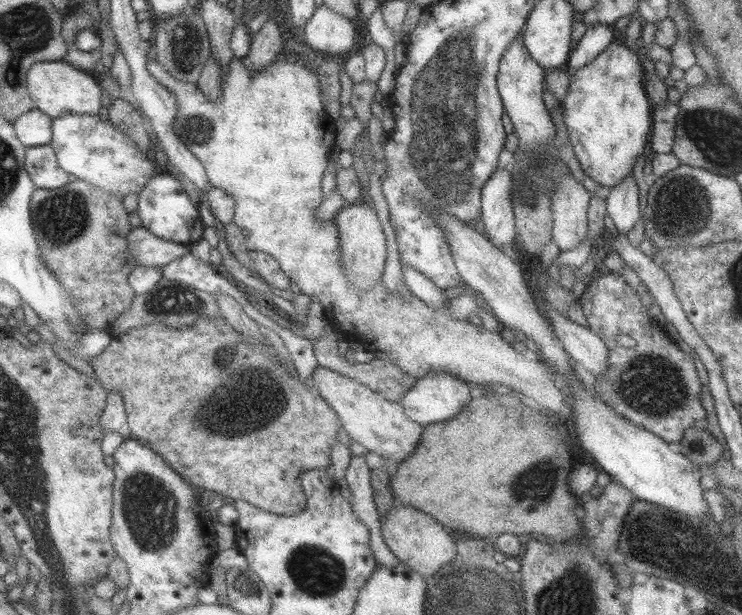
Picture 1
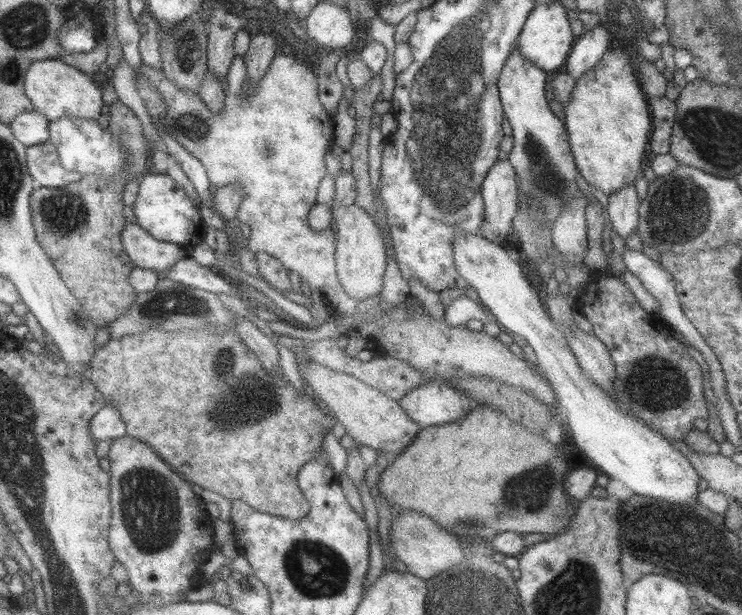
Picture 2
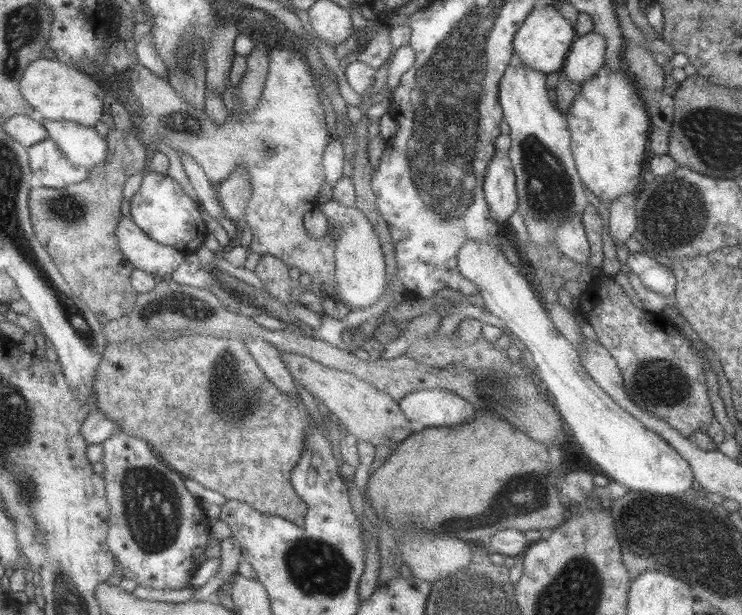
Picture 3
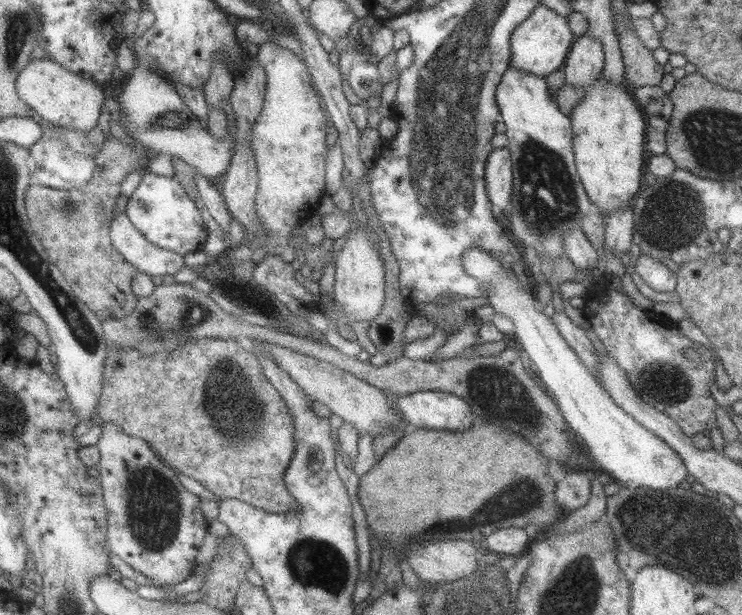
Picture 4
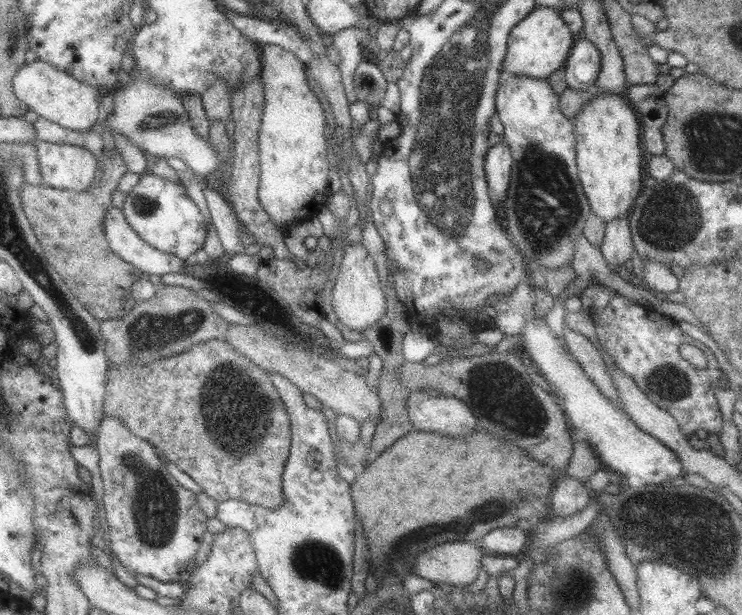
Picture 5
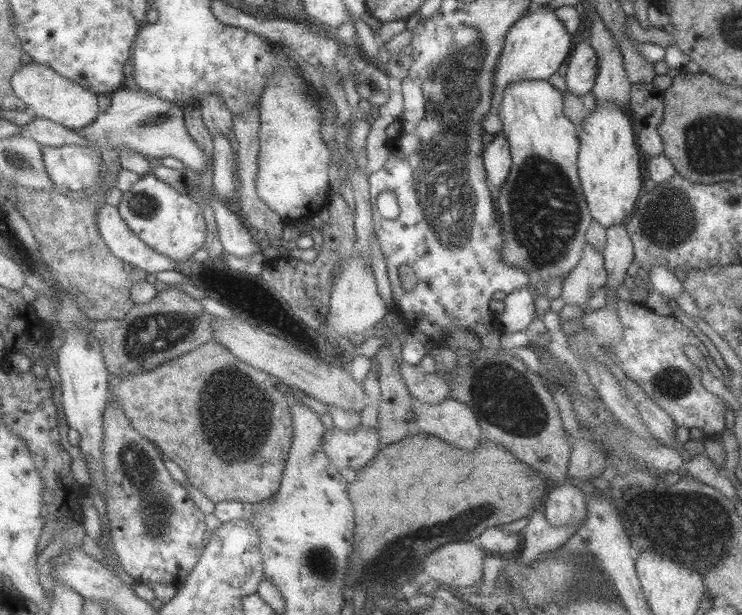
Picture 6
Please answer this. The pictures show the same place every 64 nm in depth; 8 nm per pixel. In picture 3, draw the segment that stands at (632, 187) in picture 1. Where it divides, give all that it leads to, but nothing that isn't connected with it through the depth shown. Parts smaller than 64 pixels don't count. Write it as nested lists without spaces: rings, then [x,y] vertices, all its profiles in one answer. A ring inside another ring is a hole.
[[[628,192],[625,196],[617,196],[607,207],[609,210],[608,233],[614,246],[624,244],[637,228],[635,217],[636,192]]]

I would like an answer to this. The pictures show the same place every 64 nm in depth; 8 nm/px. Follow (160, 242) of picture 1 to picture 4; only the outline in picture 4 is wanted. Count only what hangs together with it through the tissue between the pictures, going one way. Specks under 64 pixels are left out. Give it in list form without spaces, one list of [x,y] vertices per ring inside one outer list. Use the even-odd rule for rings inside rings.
[[[116,211],[109,224],[110,243],[138,272],[158,280],[164,274],[173,275],[184,267],[184,259],[176,252],[163,250],[145,240],[131,225],[124,212]]]

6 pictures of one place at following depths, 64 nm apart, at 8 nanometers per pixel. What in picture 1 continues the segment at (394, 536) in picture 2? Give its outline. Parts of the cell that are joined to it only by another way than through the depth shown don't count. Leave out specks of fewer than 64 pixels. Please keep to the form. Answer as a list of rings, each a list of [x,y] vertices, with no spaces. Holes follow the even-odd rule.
[[[390,506],[384,521],[381,522],[380,533],[393,556],[423,580],[427,579],[427,576],[435,575],[444,565],[457,557],[454,534],[433,520],[432,516],[413,507]]]

